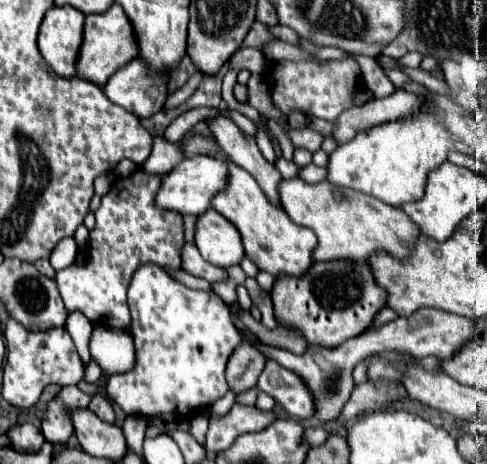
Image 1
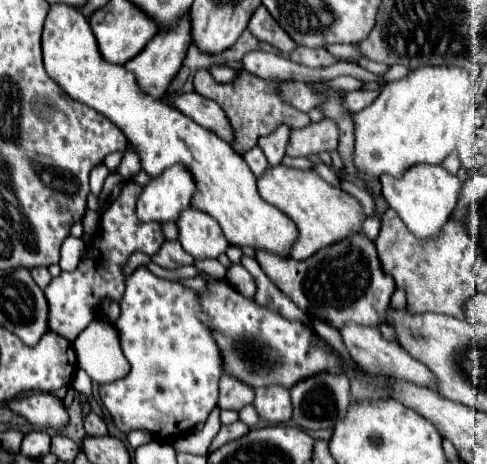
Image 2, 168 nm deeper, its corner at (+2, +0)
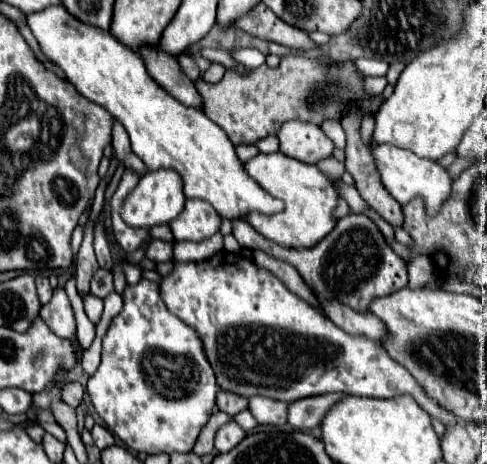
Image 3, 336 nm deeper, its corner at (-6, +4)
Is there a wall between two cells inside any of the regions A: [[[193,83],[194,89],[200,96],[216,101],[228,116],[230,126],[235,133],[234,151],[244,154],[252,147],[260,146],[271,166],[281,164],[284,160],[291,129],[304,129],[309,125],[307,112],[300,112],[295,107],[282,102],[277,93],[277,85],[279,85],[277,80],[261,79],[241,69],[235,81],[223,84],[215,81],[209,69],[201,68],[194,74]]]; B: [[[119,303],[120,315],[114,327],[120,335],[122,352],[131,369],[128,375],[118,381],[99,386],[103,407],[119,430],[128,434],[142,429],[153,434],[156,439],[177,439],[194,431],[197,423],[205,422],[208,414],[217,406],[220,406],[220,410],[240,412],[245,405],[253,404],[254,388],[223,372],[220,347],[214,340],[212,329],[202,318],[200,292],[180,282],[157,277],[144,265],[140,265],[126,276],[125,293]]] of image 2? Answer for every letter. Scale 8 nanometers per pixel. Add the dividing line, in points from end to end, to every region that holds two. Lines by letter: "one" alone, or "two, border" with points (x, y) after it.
A: two, border (291, 128), (286, 124), (280, 123), (271, 132), (261, 135), (256, 140), (257, 145)
B: two, border (223, 372), (218, 381), (217, 405)

